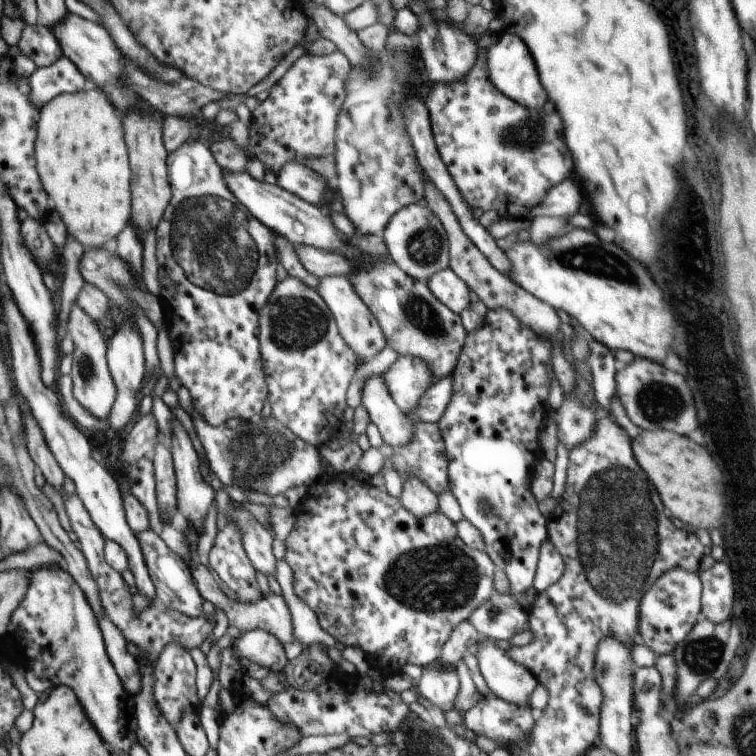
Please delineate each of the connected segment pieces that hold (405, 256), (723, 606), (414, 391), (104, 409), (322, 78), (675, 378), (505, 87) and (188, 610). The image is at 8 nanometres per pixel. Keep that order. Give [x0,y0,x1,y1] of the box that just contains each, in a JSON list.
[[381,202,449,279],[698,562,733,624],[381,355,434,414],[66,303,117,423],[208,50,351,175],[615,357,697,434],[484,33,547,111],[138,529,202,618]]

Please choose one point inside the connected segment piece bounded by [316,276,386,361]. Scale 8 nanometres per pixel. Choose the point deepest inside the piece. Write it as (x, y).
(359, 329)

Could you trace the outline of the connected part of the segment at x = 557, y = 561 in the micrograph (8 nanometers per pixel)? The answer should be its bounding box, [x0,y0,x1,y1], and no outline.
[533,540,563,593]

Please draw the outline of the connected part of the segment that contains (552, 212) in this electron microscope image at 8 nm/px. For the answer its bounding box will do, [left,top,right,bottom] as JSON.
[529,180,581,218]

